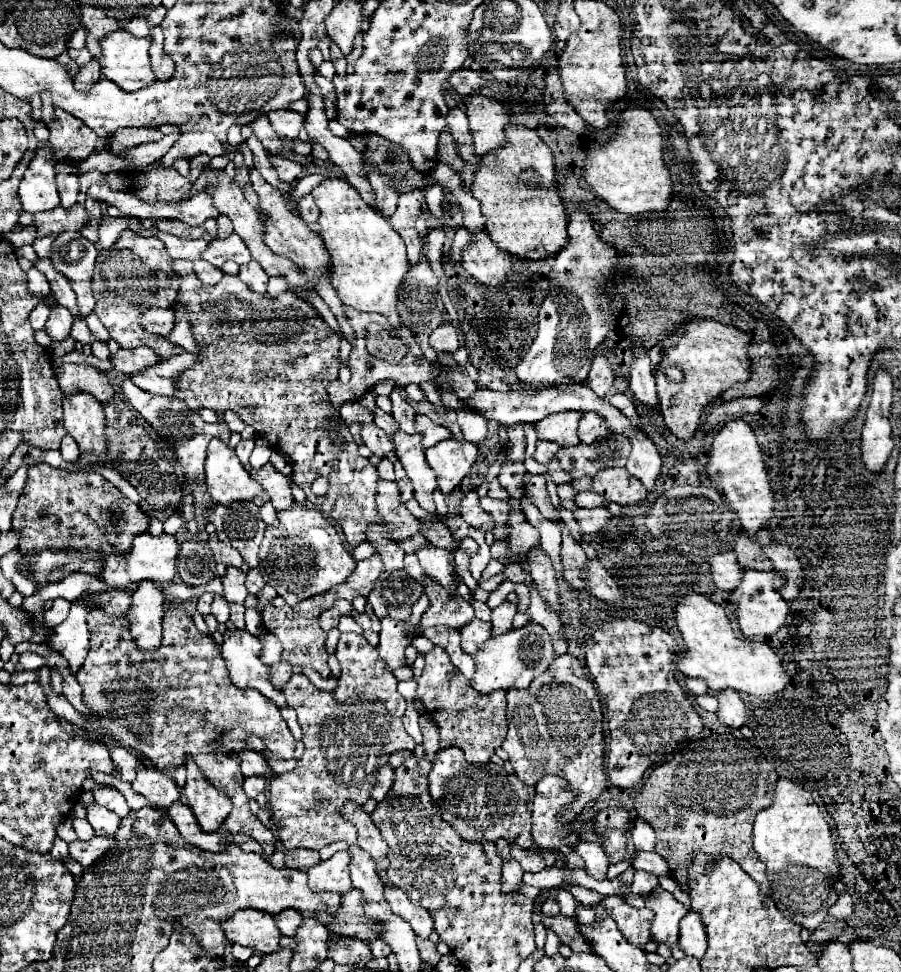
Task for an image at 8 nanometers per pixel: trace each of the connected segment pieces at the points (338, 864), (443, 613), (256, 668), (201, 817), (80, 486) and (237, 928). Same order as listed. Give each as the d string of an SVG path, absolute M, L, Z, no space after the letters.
M336 852L330 860L320 862L318 866L306 870L308 874L308 886L314 892L350 892L352 882L348 876L348 864L350 854L348 852Z
M428 575L424 583L425 594L430 600L430 605L420 620L422 628L438 626L450 626L450 628L462 628L462 624L468 624L474 618L472 606L462 596L452 596Z
M226 630L222 656L230 670L230 680L238 688L254 688L278 706L286 706L282 690L270 682L270 666L260 658L262 642L246 630Z
M192 756L186 760L186 770L188 778L184 784L184 794L188 798L188 806L198 818L202 830L216 832L232 810L230 796L226 796L220 788L214 788L214 784L202 776L202 770L194 764Z
M34 464L28 468L26 486L14 510L12 526L22 534L20 548L26 548L26 552L42 548L82 548L86 552L82 560L76 560L62 570L54 570L48 576L50 582L58 582L70 572L98 574L100 560L106 552L120 548L122 552L128 550L132 538L148 530L148 516L138 504L132 504L116 486L96 472L72 474L48 464Z
M244 908L234 912L226 922L222 922L224 934L242 946L250 946L262 954L276 952L280 948L282 934L278 932L274 916L254 908Z

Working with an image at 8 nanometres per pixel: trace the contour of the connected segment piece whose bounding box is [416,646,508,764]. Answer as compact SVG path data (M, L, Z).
M438 646L426 654L426 666L418 678L416 696L422 700L428 716L440 728L440 748L458 746L464 750L468 762L486 764L506 738L506 692L480 694L470 688L470 682L458 672L458 668L454 668L454 664L450 664L446 652L442 652Z

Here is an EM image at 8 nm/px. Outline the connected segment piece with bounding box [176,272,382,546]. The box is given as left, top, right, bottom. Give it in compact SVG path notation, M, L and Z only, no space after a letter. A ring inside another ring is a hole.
M194 272L182 276L182 286L178 290L176 304L184 302L188 306L190 324L196 342L202 346L198 362L188 368L180 378L180 388L190 388L204 408L214 412L234 410L246 424L254 426L256 432L270 442L270 446L288 456L292 462L290 480L296 484L312 484L318 476L330 480L326 496L314 496L306 492L308 502L312 502L320 512L332 516L344 530L344 536L350 546L358 546L366 540L366 528L374 522L380 522L376 508L376 486L378 470L358 454L358 446L348 430L348 424L340 418L338 408L330 404L326 384L338 378L338 348L342 336L334 332L326 320L316 312L316 308L296 296L294 292L282 292L272 298L266 294L252 292L246 284L240 284L236 276L224 276L220 284L204 284Z

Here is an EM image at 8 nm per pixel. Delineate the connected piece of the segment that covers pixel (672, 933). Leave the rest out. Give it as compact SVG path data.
M656 888L648 898L646 906L654 910L654 922L652 922L652 936L658 942L666 942L670 946L678 944L678 922L688 912L670 892Z

